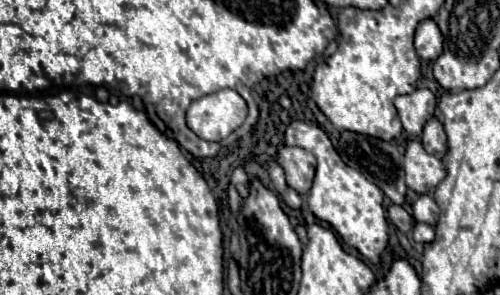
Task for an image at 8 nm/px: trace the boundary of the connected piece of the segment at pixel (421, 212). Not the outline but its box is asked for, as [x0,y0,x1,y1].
[412,194,440,224]

